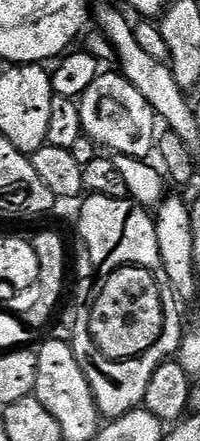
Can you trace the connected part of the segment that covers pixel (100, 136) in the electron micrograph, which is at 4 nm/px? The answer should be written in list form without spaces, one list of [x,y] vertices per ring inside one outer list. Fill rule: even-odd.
[[[108,71],[101,72],[100,76],[94,79],[94,83],[90,83],[90,87],[86,87],[86,91],[79,97],[78,104],[80,106],[80,114],[82,115],[82,127],[85,134],[96,142],[97,146],[106,148],[105,150],[112,153],[121,153],[127,157],[147,158],[148,152],[153,152],[154,146],[158,141],[158,118],[152,112],[150,103],[146,103],[146,99],[142,99],[142,95],[137,89],[129,83],[119,72]]]

